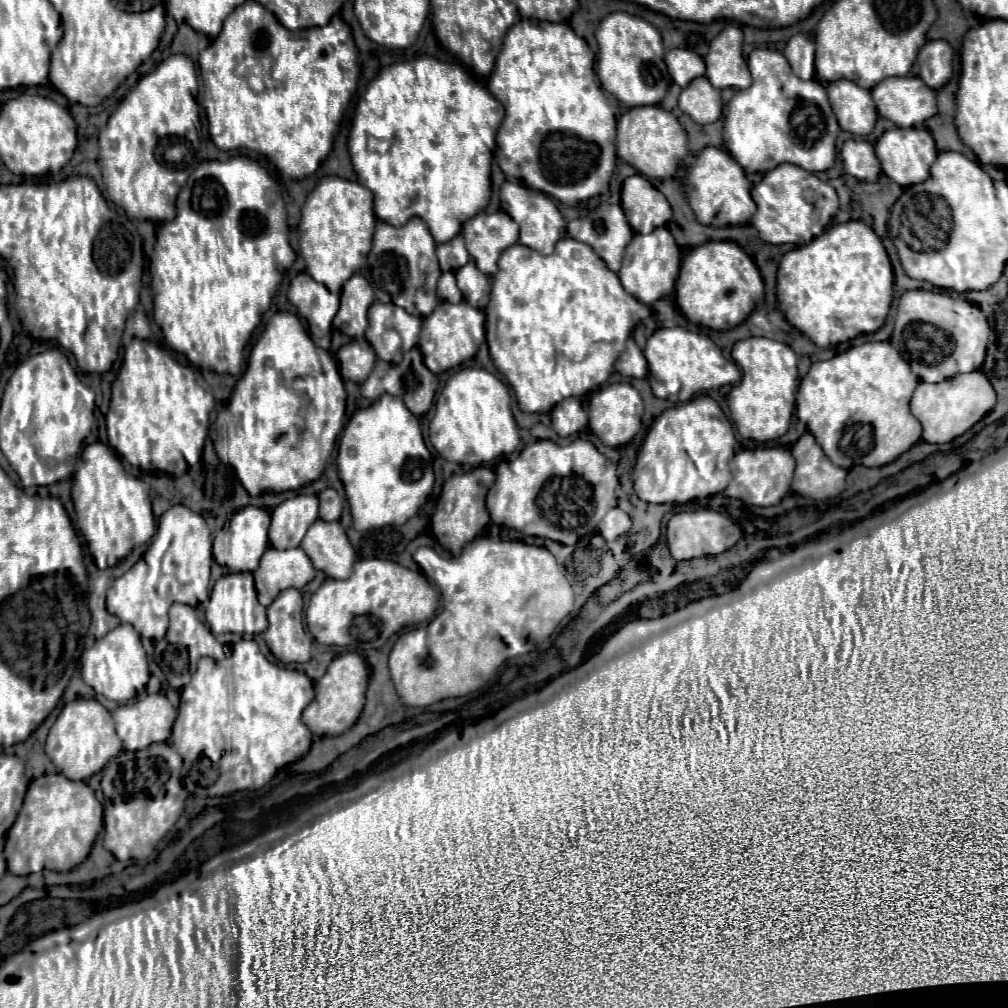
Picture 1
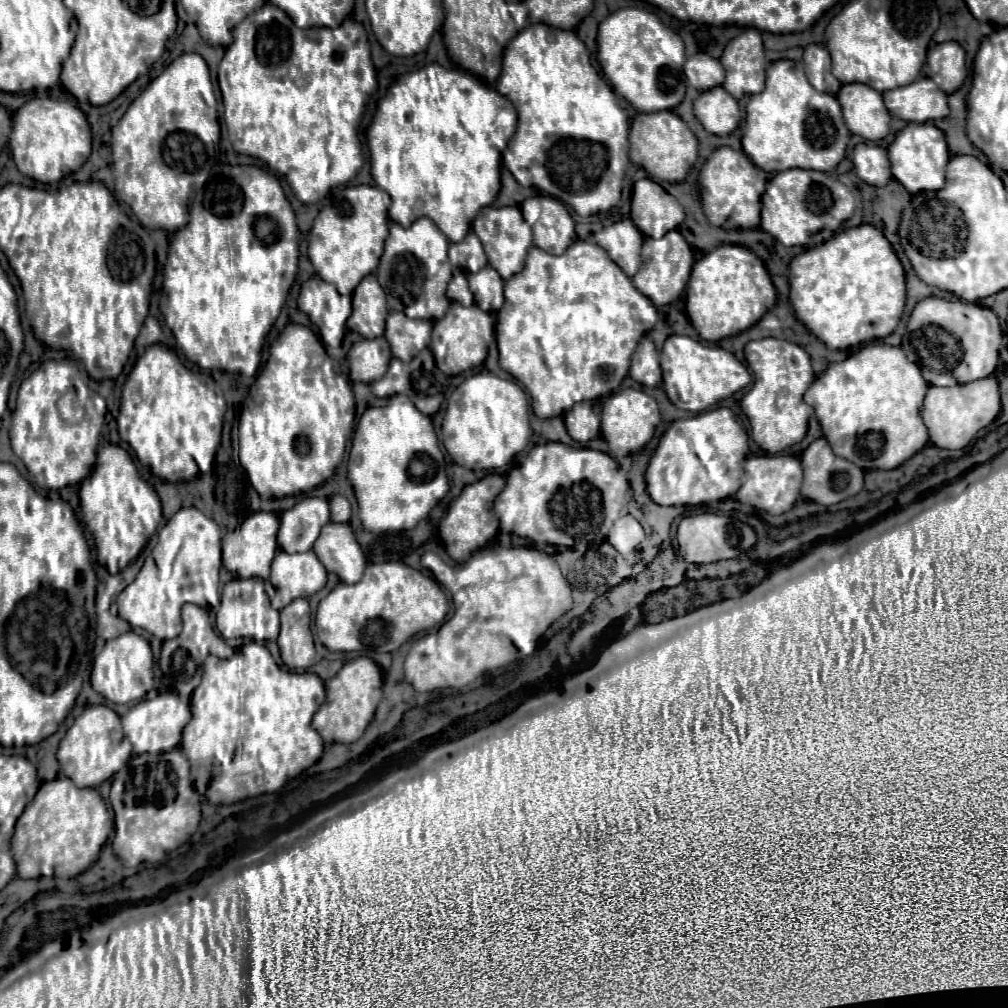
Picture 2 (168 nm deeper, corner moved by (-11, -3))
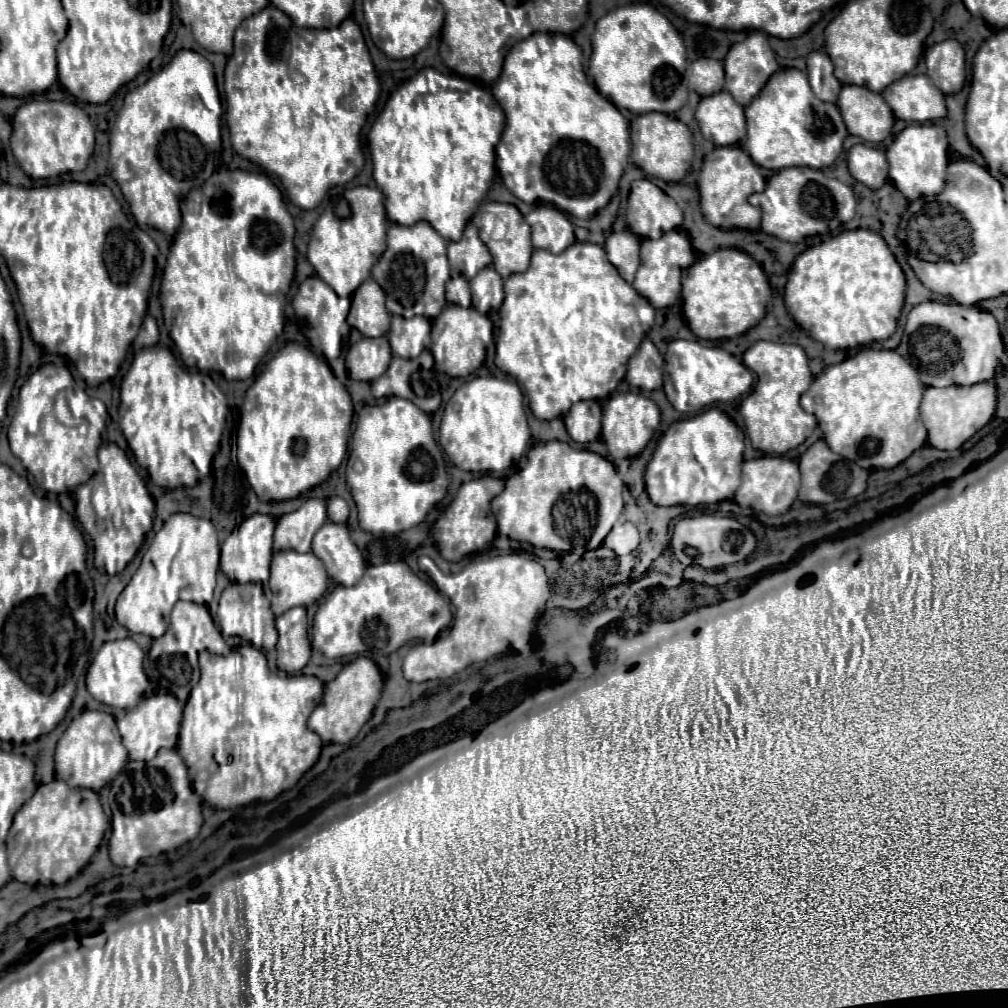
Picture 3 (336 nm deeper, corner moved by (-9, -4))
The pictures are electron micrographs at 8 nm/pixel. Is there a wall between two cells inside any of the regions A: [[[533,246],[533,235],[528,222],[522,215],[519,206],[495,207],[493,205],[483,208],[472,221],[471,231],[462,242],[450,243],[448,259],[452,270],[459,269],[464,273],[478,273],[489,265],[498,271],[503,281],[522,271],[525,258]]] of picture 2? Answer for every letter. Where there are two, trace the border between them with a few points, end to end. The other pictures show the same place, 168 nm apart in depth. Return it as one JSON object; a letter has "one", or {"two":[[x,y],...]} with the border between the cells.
{"A":{"two":[[471,231],[480,241],[488,264]]}}

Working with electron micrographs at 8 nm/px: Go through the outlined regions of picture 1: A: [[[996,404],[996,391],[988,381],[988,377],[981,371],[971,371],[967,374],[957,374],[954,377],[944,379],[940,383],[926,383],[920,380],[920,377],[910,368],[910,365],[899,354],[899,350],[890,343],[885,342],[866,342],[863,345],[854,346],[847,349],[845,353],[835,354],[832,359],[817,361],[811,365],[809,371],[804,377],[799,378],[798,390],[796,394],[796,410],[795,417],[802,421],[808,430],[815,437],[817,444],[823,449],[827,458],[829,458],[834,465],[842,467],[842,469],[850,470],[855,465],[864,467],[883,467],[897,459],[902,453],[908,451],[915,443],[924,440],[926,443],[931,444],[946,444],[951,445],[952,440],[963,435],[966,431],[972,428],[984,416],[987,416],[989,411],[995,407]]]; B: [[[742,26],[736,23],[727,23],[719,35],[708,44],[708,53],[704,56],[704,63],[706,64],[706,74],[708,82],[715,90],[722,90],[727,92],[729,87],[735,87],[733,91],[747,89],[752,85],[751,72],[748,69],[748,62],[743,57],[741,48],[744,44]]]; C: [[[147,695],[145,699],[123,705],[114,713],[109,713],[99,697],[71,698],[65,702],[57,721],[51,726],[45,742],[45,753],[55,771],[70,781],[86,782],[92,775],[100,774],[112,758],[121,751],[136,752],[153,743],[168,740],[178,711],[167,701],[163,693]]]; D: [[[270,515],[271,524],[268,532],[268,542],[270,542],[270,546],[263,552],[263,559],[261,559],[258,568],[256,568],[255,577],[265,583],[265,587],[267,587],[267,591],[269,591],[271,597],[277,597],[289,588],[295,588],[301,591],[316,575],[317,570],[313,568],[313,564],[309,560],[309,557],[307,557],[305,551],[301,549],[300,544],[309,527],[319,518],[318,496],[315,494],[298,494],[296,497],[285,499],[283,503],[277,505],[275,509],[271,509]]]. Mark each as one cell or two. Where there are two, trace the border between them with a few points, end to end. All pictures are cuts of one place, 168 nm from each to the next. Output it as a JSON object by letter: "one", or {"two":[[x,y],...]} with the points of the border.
{"A":{"two":[[920,380],[912,392],[909,409],[921,426],[922,439]]},"B":"one","C":{"two":[[112,716],[114,728],[123,749]]},"D":{"two":[[270,546],[272,545],[279,549],[299,547]]}}

